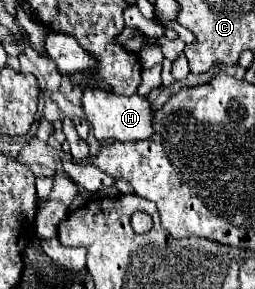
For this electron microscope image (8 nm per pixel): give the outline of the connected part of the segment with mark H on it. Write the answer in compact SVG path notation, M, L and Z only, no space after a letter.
M86 89L82 97L82 107L88 117L90 127L94 129L94 137L104 143L104 141L122 141L122 139L150 139L154 129L152 129L152 107L146 97L136 95L114 95L104 89Z

